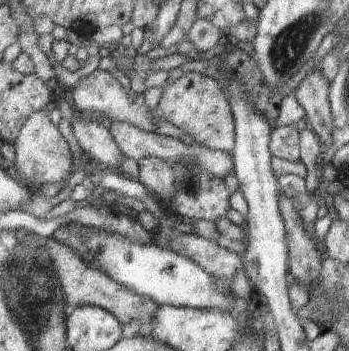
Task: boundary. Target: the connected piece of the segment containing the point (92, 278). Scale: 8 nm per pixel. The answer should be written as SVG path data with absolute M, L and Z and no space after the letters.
M53 236L44 238L44 248L46 252L50 253L50 258L58 271L70 310L79 306L99 306L113 312L119 318L119 321L125 325L131 323L131 321L138 321L141 330L153 329L151 327L152 321L159 309L159 305L155 302L115 281L101 270L94 270L89 267L79 254L59 243Z

